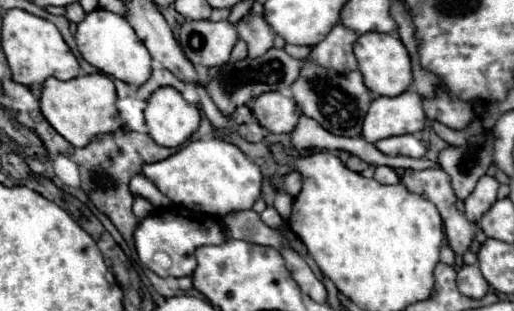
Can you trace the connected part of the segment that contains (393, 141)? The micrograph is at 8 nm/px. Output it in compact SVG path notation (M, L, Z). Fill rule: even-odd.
M399 135L387 137L375 143L375 147L385 155L407 155L407 157L423 157L425 145L417 135Z

